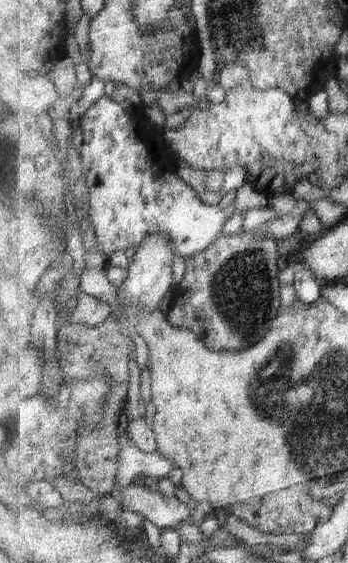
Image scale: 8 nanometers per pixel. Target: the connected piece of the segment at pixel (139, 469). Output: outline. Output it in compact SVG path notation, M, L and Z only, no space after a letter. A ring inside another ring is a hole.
M127 398L120 403L118 411L118 435L120 435L120 467L116 475L116 487L110 494L116 501L120 500L121 489L126 487L132 481L142 477L168 478L169 474L177 469L176 463L173 463L164 453L157 451L155 453L141 453L138 447L135 447L131 441L127 441L124 429L129 425L129 416L125 409Z

